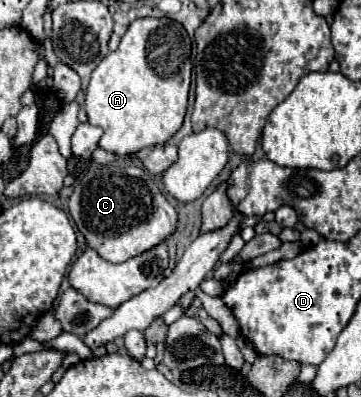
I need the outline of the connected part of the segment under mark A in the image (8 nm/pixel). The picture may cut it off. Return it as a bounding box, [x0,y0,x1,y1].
[85,17,191,155]

